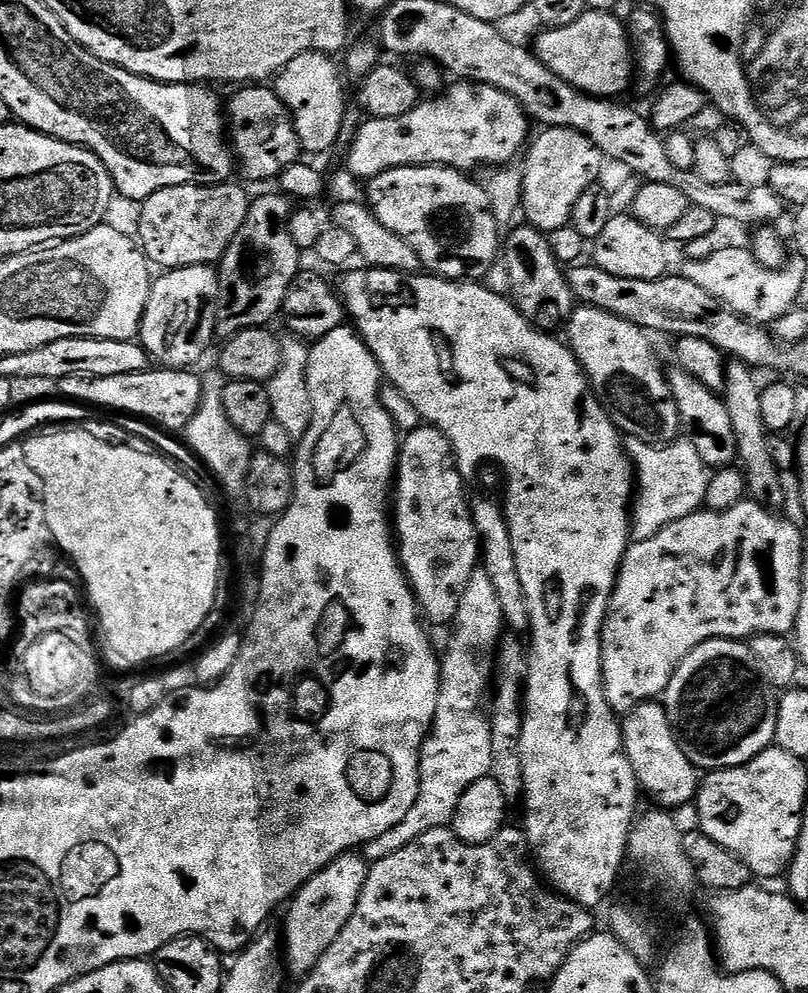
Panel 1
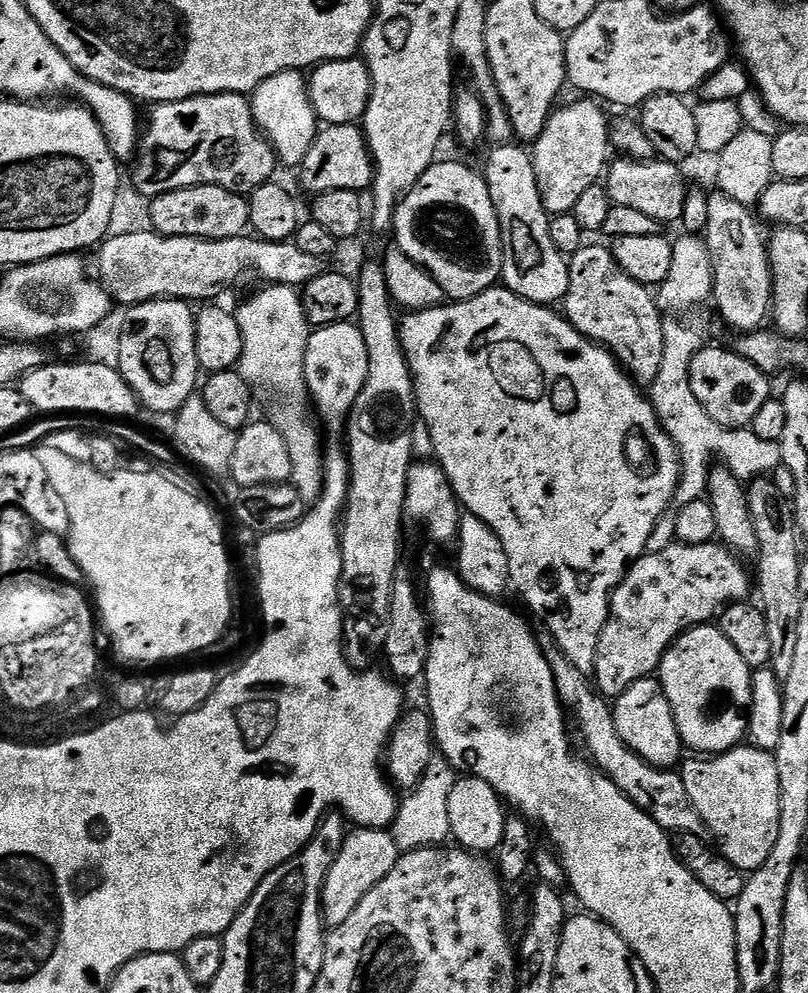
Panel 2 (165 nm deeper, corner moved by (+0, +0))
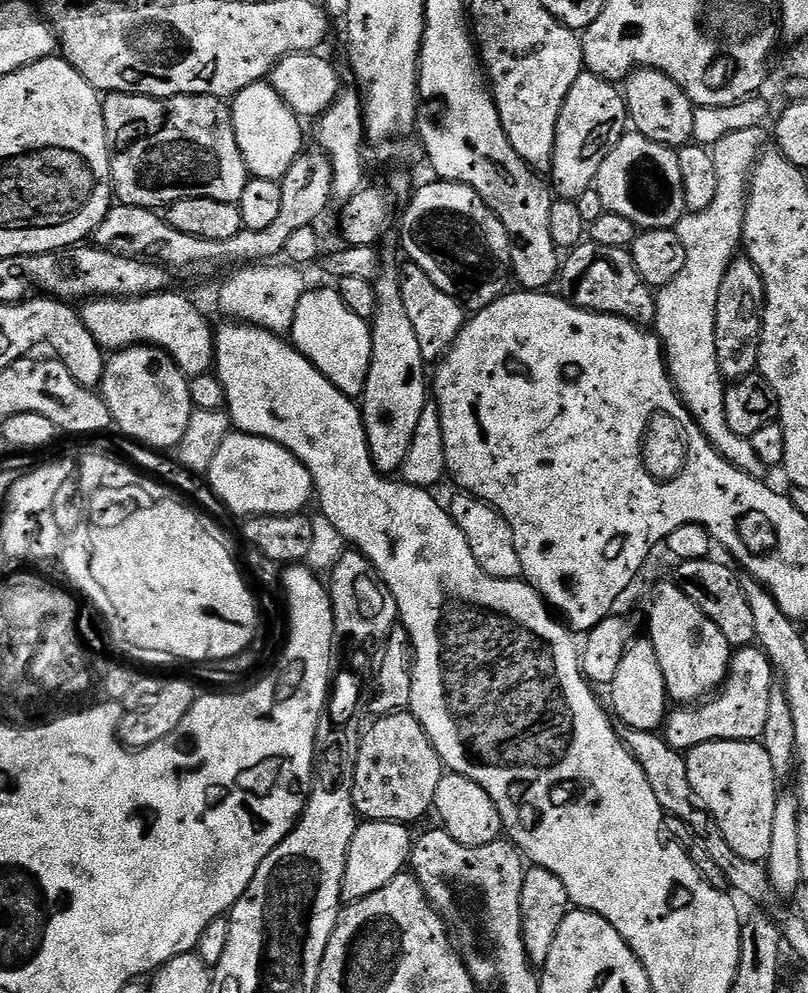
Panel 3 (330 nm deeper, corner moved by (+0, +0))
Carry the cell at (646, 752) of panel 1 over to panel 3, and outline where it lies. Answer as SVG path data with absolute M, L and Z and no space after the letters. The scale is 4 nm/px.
M636 638L628 645L618 662L618 674L614 674L610 692L613 708L611 711L616 720L626 722L626 726L634 726L634 730L660 732L663 729L670 711L670 697L662 678L662 666L658 666L658 654L654 654L651 640Z

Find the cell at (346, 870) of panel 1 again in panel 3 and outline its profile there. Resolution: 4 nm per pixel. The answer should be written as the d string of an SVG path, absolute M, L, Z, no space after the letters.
M369 820L357 823L354 838L350 838L350 850L346 854L346 870L342 874L340 899L345 905L370 898L374 890L382 890L386 882L405 871L414 843L413 833L408 833L408 830L410 828L407 823L394 821Z

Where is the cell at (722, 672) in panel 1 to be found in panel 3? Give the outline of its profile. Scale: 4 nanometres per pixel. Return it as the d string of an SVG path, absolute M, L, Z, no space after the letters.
M675 582L655 585L652 605L648 608L647 639L652 641L654 654L658 654L658 666L662 666L662 678L666 682L669 697L677 705L692 706L711 697L728 677L728 663L732 661L733 649L722 638L722 630Z

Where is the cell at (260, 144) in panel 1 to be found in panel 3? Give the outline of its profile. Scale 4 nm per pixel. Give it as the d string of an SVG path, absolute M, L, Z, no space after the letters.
M113 92L103 97L104 121L108 131L108 147L112 153L112 191L115 199L121 204L133 204L139 208L153 210L167 209L168 205L182 198L214 198L214 202L239 204L244 189L250 179L242 150L238 150L238 138L234 134L231 107L218 96L171 96L165 100L155 100L149 96L128 96L125 92Z

